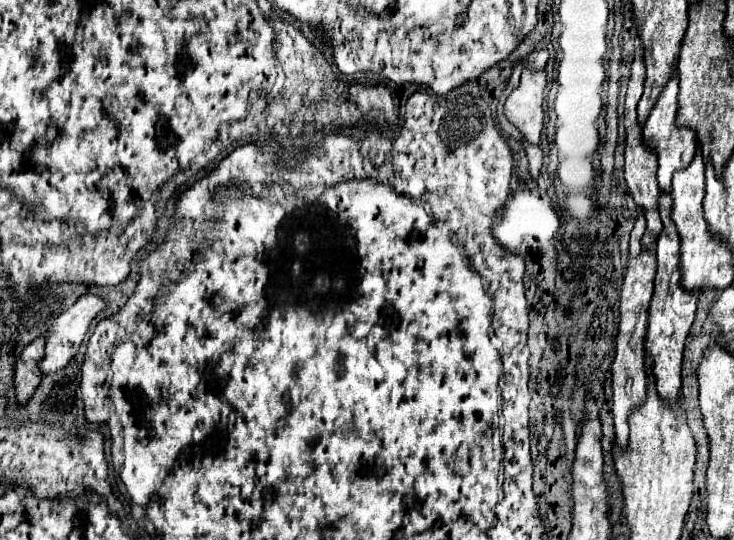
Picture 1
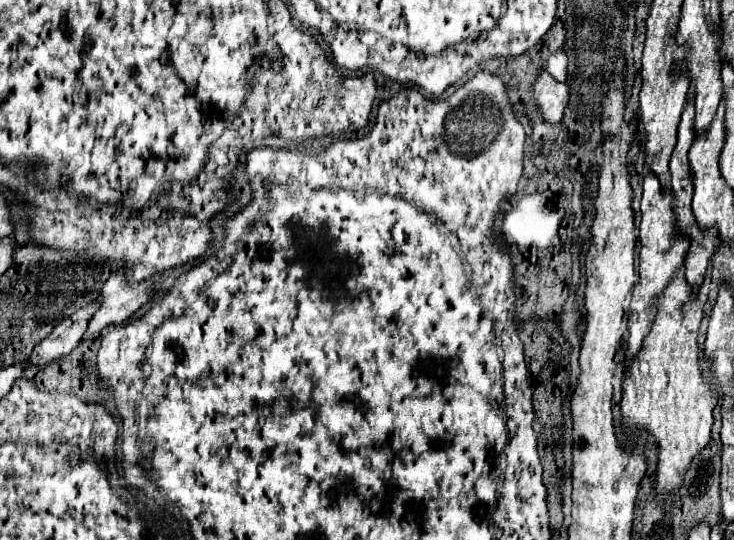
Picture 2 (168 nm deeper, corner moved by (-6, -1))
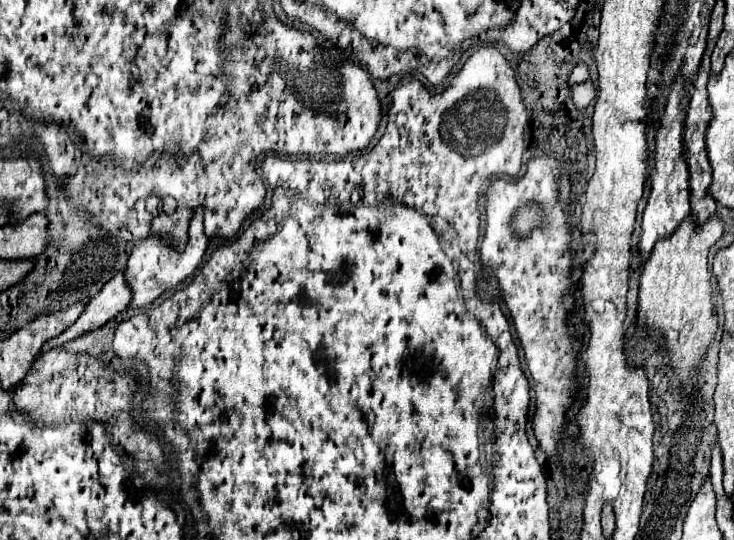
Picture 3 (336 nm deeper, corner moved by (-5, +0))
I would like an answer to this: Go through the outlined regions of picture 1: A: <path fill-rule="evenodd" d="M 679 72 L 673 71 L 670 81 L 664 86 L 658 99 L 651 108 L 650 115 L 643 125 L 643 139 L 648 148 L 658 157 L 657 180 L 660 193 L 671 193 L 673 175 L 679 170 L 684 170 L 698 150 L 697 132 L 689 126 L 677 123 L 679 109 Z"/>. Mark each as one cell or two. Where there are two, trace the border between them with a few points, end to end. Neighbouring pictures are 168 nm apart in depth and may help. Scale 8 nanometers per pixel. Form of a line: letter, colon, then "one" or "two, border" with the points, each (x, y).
A: one

